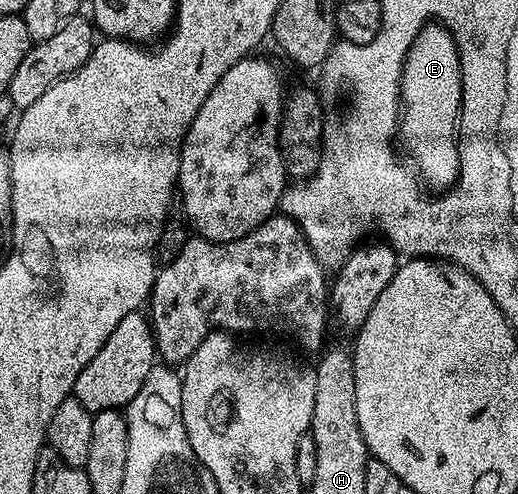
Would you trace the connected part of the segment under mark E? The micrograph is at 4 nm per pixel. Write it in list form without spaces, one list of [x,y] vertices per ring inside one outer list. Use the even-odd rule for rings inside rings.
[[[428,24],[413,40],[399,81],[402,103],[397,138],[415,161],[418,177],[442,192],[459,179],[459,110],[463,107],[463,77],[459,53],[451,33],[442,24]]]

